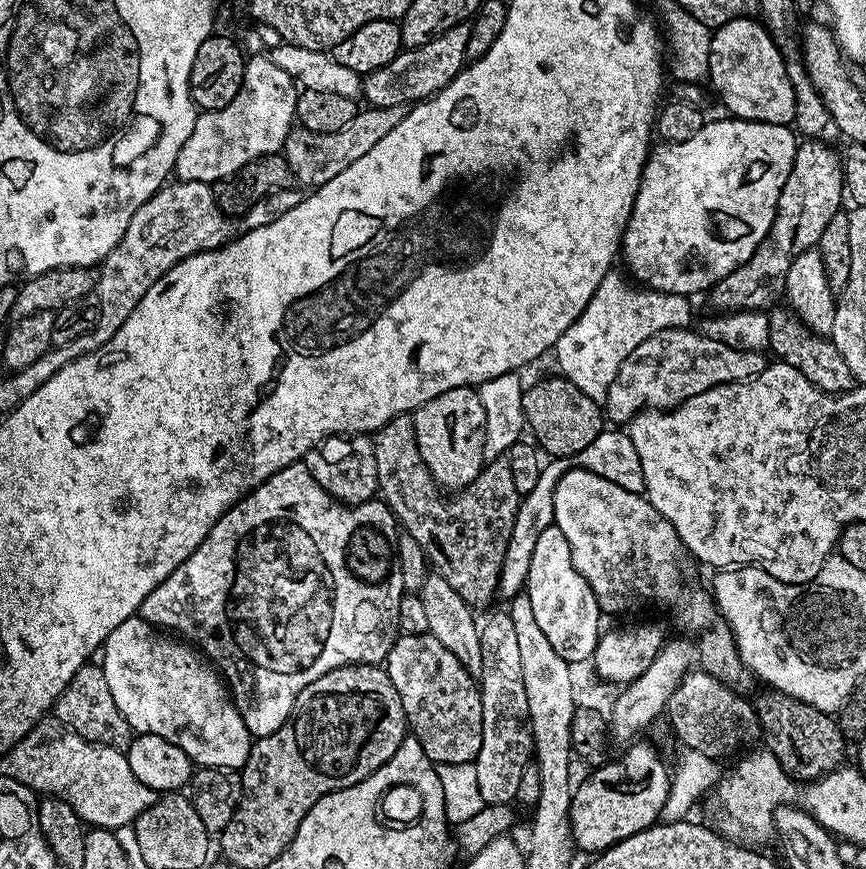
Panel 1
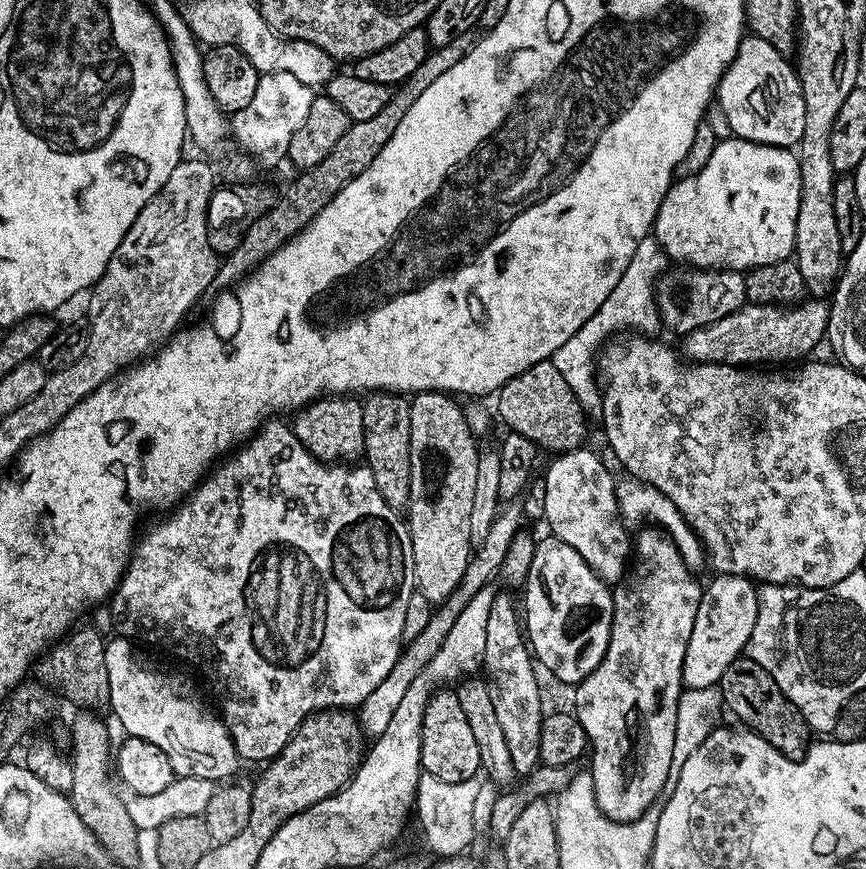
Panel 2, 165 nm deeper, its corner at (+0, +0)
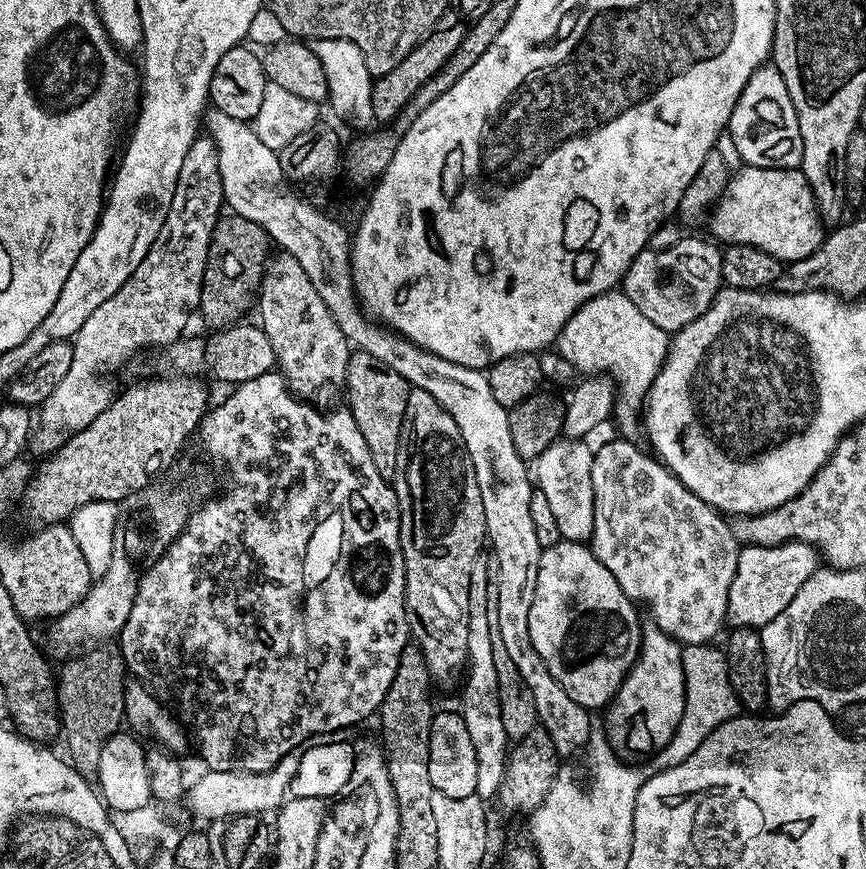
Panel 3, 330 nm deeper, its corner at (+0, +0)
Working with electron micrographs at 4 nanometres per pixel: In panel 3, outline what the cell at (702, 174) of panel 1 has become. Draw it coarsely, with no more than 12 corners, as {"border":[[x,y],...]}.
{"border":[[799,168],[733,171],[710,213],[721,245],[782,262],[826,235]]}

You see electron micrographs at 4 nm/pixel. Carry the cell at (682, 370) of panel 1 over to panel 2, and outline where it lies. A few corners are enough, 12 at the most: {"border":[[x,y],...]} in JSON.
{"border":[[820,298],[746,302],[683,337],[697,364],[794,360],[828,331]]}

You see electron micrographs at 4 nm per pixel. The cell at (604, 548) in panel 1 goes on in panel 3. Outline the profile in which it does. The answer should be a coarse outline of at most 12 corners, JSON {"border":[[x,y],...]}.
{"border":[[561,438],[534,461],[565,540],[594,526],[593,449]]}

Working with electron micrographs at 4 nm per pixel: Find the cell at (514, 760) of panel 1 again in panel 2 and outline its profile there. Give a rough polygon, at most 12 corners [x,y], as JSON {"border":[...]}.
{"border":[[497,591],[486,677],[513,770],[540,764],[546,707],[517,603]]}

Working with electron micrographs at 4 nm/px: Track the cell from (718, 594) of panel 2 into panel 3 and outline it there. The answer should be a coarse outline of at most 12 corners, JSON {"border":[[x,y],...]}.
{"border":[[810,544],[741,547],[727,623],[764,628],[818,570]]}

